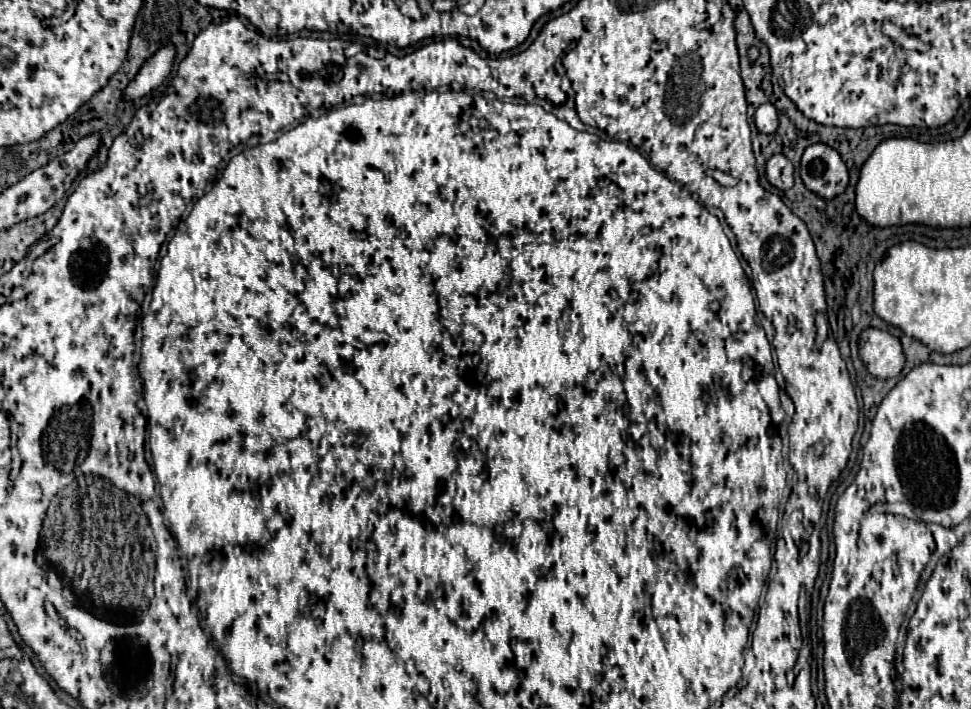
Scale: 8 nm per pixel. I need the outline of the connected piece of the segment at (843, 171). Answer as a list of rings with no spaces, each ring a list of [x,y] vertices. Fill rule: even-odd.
[[[816,143],[810,145],[800,163],[800,177],[812,193],[816,193],[822,199],[834,199],[844,193],[848,185],[848,169],[844,161],[840,159],[838,151]]]

